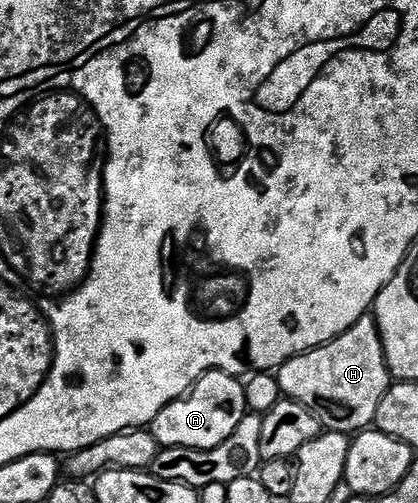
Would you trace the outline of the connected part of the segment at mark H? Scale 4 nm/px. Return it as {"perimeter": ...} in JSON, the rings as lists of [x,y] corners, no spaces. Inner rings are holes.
{"perimeter":[[[371,317],[357,321],[357,325],[353,325],[341,337],[285,361],[277,369],[277,378],[284,396],[310,409],[318,417],[320,428],[339,431],[346,436],[362,433],[374,424],[377,405],[381,405],[381,397],[385,397],[393,382],[391,370],[385,361],[379,330]]]}

